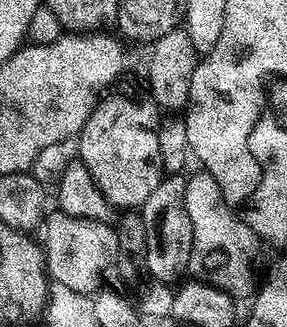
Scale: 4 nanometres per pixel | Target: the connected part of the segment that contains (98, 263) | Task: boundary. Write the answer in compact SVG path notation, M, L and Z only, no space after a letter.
M58 209L46 212L41 224L41 246L51 283L60 283L82 295L94 296L104 286L103 274L116 266L117 233L111 223L69 217Z

